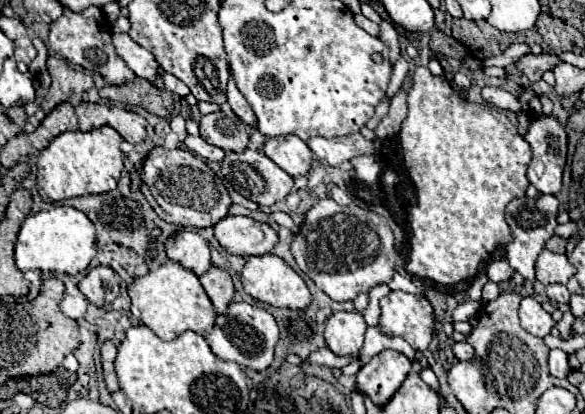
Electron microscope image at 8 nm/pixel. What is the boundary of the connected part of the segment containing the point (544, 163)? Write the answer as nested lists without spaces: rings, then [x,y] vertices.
[[[539,95],[543,111],[541,115],[535,115],[529,123],[529,129],[525,133],[525,141],[531,145],[533,151],[533,159],[527,167],[527,179],[531,185],[537,187],[539,193],[549,193],[555,195],[561,189],[561,175],[563,175],[563,167],[567,161],[567,131],[565,127],[553,117],[553,103],[547,95]]]

